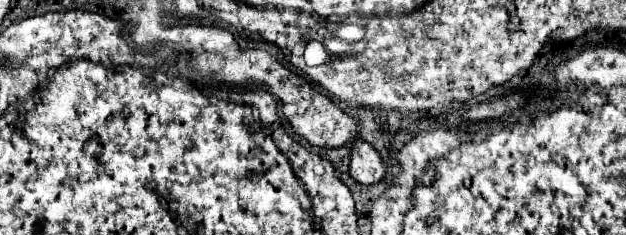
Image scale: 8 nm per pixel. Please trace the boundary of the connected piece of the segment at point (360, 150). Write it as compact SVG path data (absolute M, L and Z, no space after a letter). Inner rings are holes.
M362 139L352 145L350 177L362 185L374 185L384 177L384 165L378 151Z

